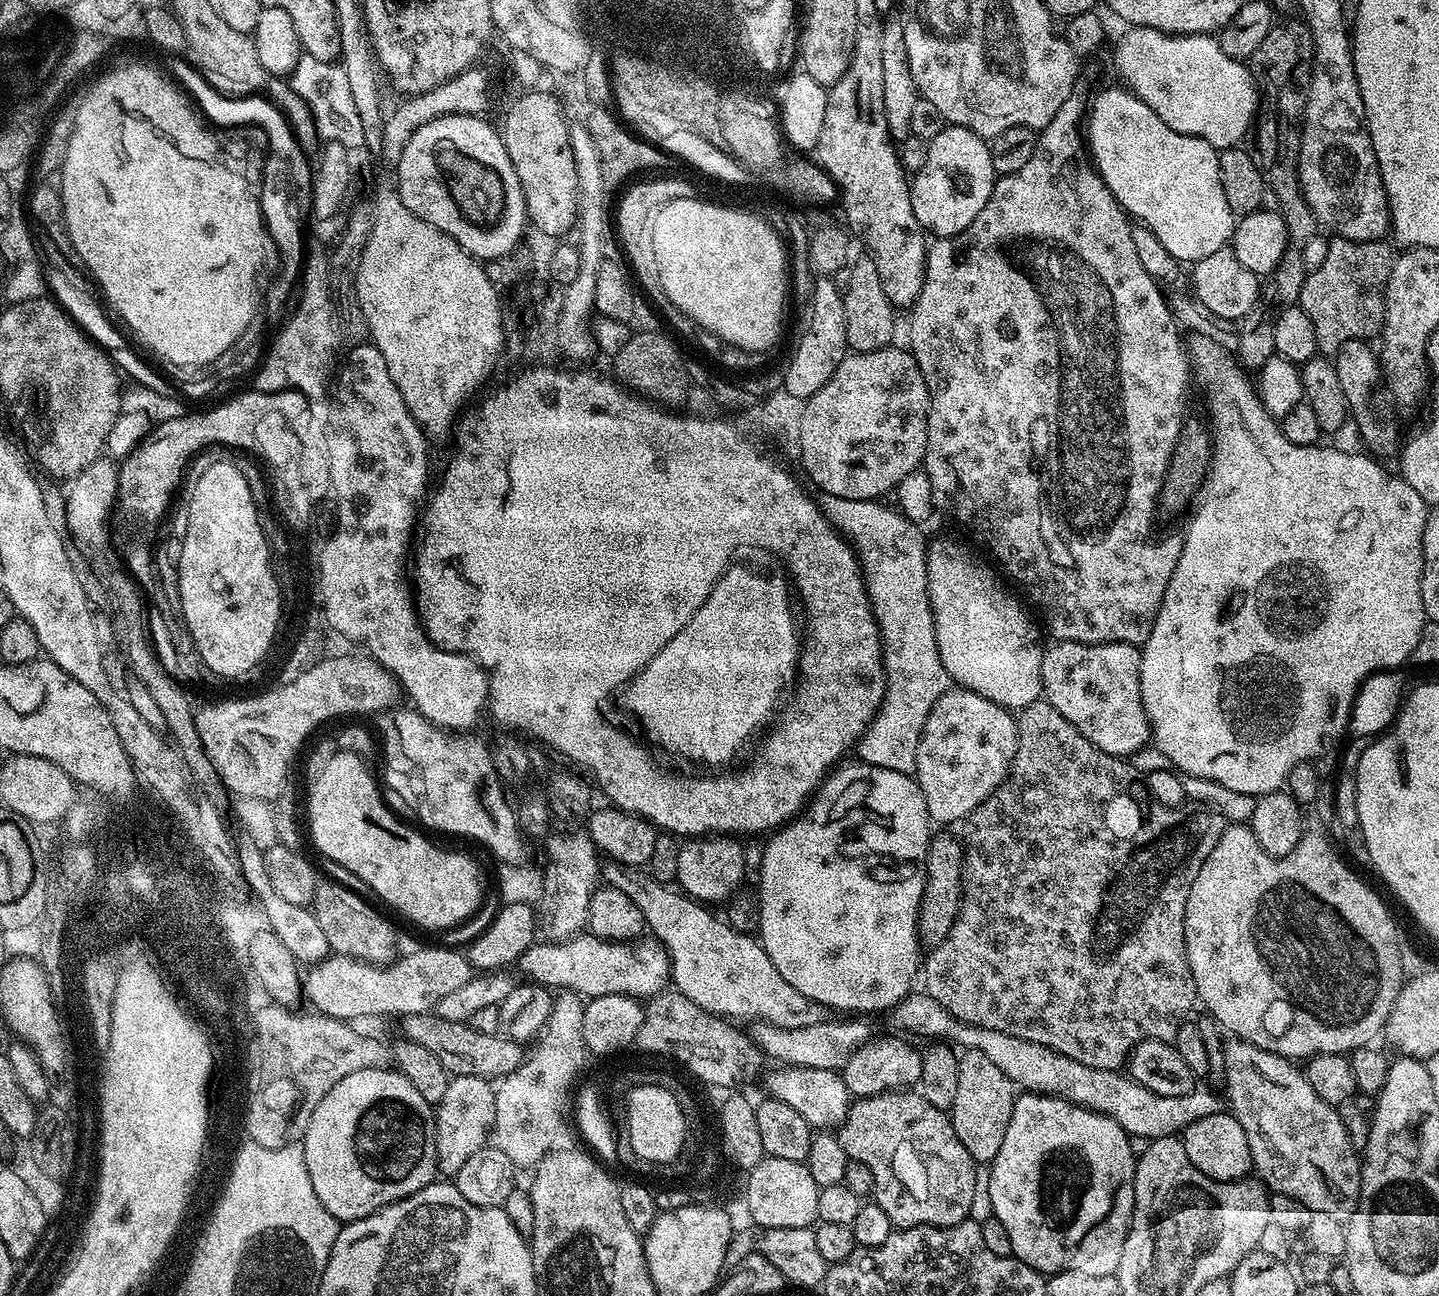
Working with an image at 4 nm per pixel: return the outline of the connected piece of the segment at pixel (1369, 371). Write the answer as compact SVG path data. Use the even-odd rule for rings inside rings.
M1351 340L1350 342L1346 342L1346 346L1342 346L1336 351L1334 363L1342 385L1342 394L1346 394L1346 402L1349 409L1354 413L1354 420L1360 423L1360 436L1364 439L1365 444L1363 447L1369 453L1375 454L1380 458L1385 458L1384 456L1390 455L1392 451L1394 451L1393 453L1397 451L1401 440L1399 434L1396 433L1395 422L1392 420L1380 420L1375 406L1372 405L1376 400L1376 387L1382 384L1381 364L1378 359L1378 352L1375 347L1371 348L1372 346L1366 340Z

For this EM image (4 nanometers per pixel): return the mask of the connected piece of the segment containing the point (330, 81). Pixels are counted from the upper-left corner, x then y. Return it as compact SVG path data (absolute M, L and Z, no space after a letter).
M302 54L288 81L294 92L308 104L319 139L323 143L339 142L350 152L365 147L362 122L354 103L350 83L339 63L321 62L318 58Z

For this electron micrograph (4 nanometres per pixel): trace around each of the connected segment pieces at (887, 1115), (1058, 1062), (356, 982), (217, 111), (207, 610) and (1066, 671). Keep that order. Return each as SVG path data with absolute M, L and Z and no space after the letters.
M901 1090L899 1092L883 1092L877 1096L859 1097L849 1107L848 1116L838 1129L838 1135L842 1142L842 1150L846 1150L849 1160L857 1160L858 1162L866 1162L866 1166L870 1168L870 1174L873 1175L874 1190L872 1196L874 1202L886 1214L886 1218L890 1218L893 1229L901 1228L949 1228L955 1224L960 1224L963 1220L970 1217L970 1202L974 1202L974 1186L976 1185L976 1169L977 1161L972 1159L970 1150L966 1150L966 1146L962 1146L962 1142L958 1142L958 1134L954 1134L954 1126L952 1125L949 1113L942 1109L936 1109L920 1095L916 1090Z
M923 990L908 995L902 1003L891 1009L891 1016L892 1024L897 1028L893 1029L897 1033L909 1037L930 1036L960 1050L986 1054L986 1058L990 1058L990 1062L994 1062L994 1066L998 1066L998 1070L1002 1070L1002 1074L1006 1074L1006 1078L1010 1078L1017 1089L1045 1096L1062 1096L1072 1104L1089 1108L1091 1112L1101 1112L1104 1116L1114 1118L1114 1122L1118 1122L1118 1126L1122 1126L1129 1137L1137 1141L1140 1139L1140 1142L1183 1133L1184 1129L1198 1122L1198 1118L1210 1118L1210 1114L1218 1114L1226 1108L1226 1100L1221 1093L1219 1096L1203 1086L1193 1088L1190 1094L1154 1094L1154 1090L1146 1090L1146 1086L1134 1082L1123 1071L1091 1068L1038 1042L1019 1040L1016 1036L1002 1034L1002 1030L986 1030L982 1026L967 1024L954 1018L950 1010L934 1002L934 998L930 998Z
M452 946L439 947L420 948L409 956L401 955L387 966L330 954L307 969L302 980L303 999L309 1000L319 1015L349 1022L356 1022L359 1016L403 1018L433 1011L446 994L466 986L474 978L472 963L463 951Z
M176 58L172 64L171 75L175 83L192 97L199 111L213 125L229 126L228 124L238 124L244 126L248 122L264 124L268 129L268 135L272 139L272 152L270 153L267 175L267 183L260 189L261 214L263 216L264 227L267 239L276 247L276 252L280 255L280 269L276 272L276 277L272 280L272 285L268 288L268 293L263 293L262 308L268 311L268 316L276 320L280 315L285 315L284 307L288 304L288 299L292 296L292 287L297 287L301 279L302 265L306 260L306 248L304 252L304 223L309 222L312 210L312 182L313 165L308 165L309 153L304 152L302 146L295 137L294 130L288 124L284 113L276 107L268 98L260 94L251 96L230 96L219 92L212 87L204 75L201 74L187 59Z
M220 458L213 462L209 468L200 472L200 477L192 484L192 493L188 496L188 521L184 524L184 541L178 544L180 559L177 567L177 588L180 591L179 613L184 616L184 624L192 635L197 653L201 656L209 673L228 678L232 674L244 672L252 660L260 660L260 652L268 648L268 636L272 636L272 624L276 624L276 584L272 584L272 576L268 576L268 560L264 560L264 540L260 540L260 528L256 528L256 516L252 516L252 505L257 503L257 497L252 494L252 488L248 483L249 477L236 476L232 468L228 468L231 459Z
M1082 642L1053 643L1042 658L1042 696L1047 700L1070 726L1074 726L1098 750L1111 756L1132 758L1139 748L1149 747L1152 738L1152 726L1142 706L1140 693L1140 653L1134 644L1083 644Z

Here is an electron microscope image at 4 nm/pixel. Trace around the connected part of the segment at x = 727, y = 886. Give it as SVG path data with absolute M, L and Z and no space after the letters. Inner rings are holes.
M711 835L692 838L679 845L678 874L675 883L685 896L700 901L705 906L723 905L741 891L744 880L744 848L739 839Z

